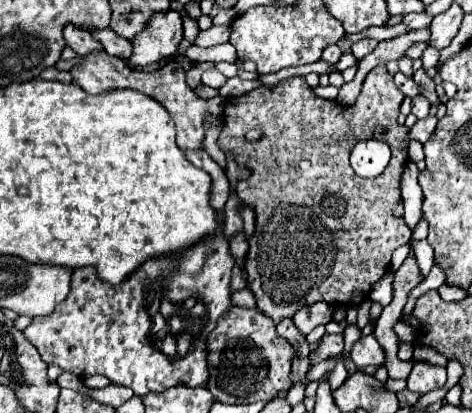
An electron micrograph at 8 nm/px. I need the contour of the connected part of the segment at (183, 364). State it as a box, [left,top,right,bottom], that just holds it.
[24,151,236,397]

